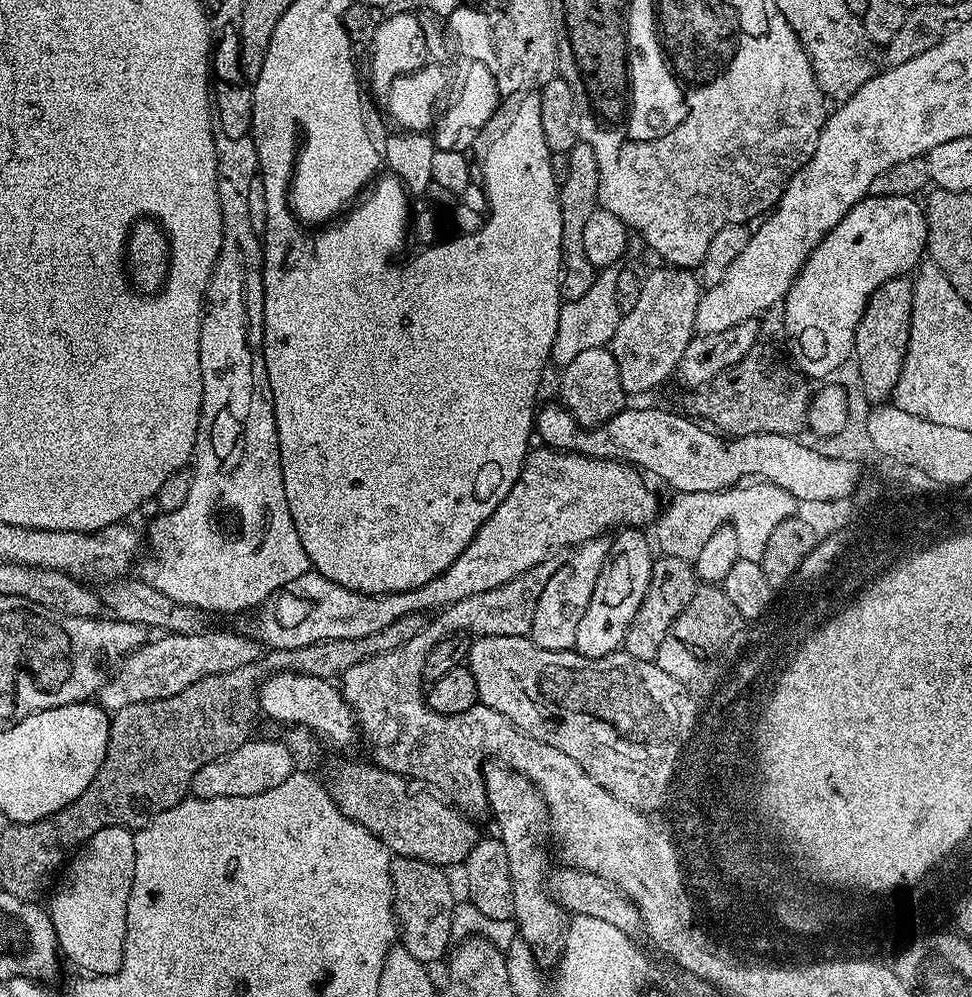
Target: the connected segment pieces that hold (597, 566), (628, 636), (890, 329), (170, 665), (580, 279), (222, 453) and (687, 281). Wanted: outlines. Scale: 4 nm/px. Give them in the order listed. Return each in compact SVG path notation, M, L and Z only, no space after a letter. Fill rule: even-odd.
M604 538L587 540L569 555L573 556L568 561L565 559L560 563L554 574L550 574L550 582L546 582L546 590L542 590L542 598L538 598L538 606L534 609L530 638L535 644L555 652L575 649L578 622L582 622L582 614L586 614L586 606L590 606L590 598L604 569L609 547L609 541Z
M663 554L657 555L652 562L650 586L642 598L642 606L638 606L638 614L634 614L624 635L623 651L634 658L655 661L658 646L662 646L662 638L668 636L678 616L677 613L687 603L688 596L691 596L692 585L697 580L696 569L689 561Z
M907 275L890 278L890 282L882 282L874 294L868 296L868 301L864 307L862 318L856 327L856 346L854 353L858 358L858 365L861 371L862 389L872 406L880 406L884 400L893 395L896 390L896 383L902 374L902 362L906 358L906 350L910 342L910 322L912 321L912 311L914 310L914 290L913 281Z
M205 630L198 634L164 634L159 638L161 640L153 639L130 653L113 672L112 677L100 687L98 703L105 712L111 714L122 710L122 706L170 698L170 694L179 694L180 691L186 690L186 686L202 682L202 678L250 666L262 655L259 639L248 634L242 636L236 632Z
M586 143L575 144L569 152L570 171L566 182L558 185L560 197L560 219L562 220L562 246L560 247L560 295L564 300L582 298L594 282L598 269L586 258L582 246L582 230L598 207L598 158Z
M251 135L243 136L242 138L228 139L228 198L218 198L218 202L222 206L222 250L218 262L214 266L214 274L212 281L208 284L208 295L204 302L204 315L200 317L200 365L202 366L202 410L200 411L200 425L198 426L198 434L196 435L196 451L194 453L194 471L192 472L192 481L190 482L190 492L186 497L186 502L178 507L178 510L173 512L165 512L157 515L157 520L153 522L148 528L148 536L146 532L146 544L152 547L152 561L145 566L143 575L146 577L149 584L154 586L154 590L160 590L162 594L166 594L166 598L174 598L174 602L185 604L191 608L199 608L205 614L211 612L244 612L247 608L252 610L259 609L263 604L265 598L270 594L274 594L282 586L286 586L286 582L294 582L294 578L302 578L302 574L310 571L308 562L308 555L306 550L302 550L302 542L298 538L298 530L294 530L294 518L290 518L290 506L286 502L286 490L282 482L282 466L280 465L280 447L278 446L278 430L276 429L276 415L274 414L274 406L272 405L272 391L270 390L270 382L266 374L266 366L264 365L264 250L262 247L262 237L254 234L254 226L250 222L250 182L260 171L260 163L258 162L258 150L254 146Z
M675 266L663 267L644 276L642 295L638 297L634 310L621 315L610 345L618 366L618 378L628 394L648 392L658 387L671 372L673 375L679 369L682 354L696 332L701 281L691 271Z

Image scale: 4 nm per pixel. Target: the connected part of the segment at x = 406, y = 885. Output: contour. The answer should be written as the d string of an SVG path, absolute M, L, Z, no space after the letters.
M405 856L395 857L390 866L392 910L396 914L399 943L426 966L432 966L435 960L443 961L454 940L451 914L457 901L452 898L452 884L444 872L443 867Z

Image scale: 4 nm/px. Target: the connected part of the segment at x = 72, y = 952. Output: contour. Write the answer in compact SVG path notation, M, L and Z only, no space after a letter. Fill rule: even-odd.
M110 826L98 830L71 857L63 876L50 907L57 945L67 963L77 964L81 973L112 976L124 957L126 906L134 882L133 829Z

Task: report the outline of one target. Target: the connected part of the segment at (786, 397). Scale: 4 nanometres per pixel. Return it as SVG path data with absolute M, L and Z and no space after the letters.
M757 346L711 384L693 391L691 415L703 418L717 433L728 438L750 434L796 436L808 423L809 381L795 367L783 364L772 348Z

